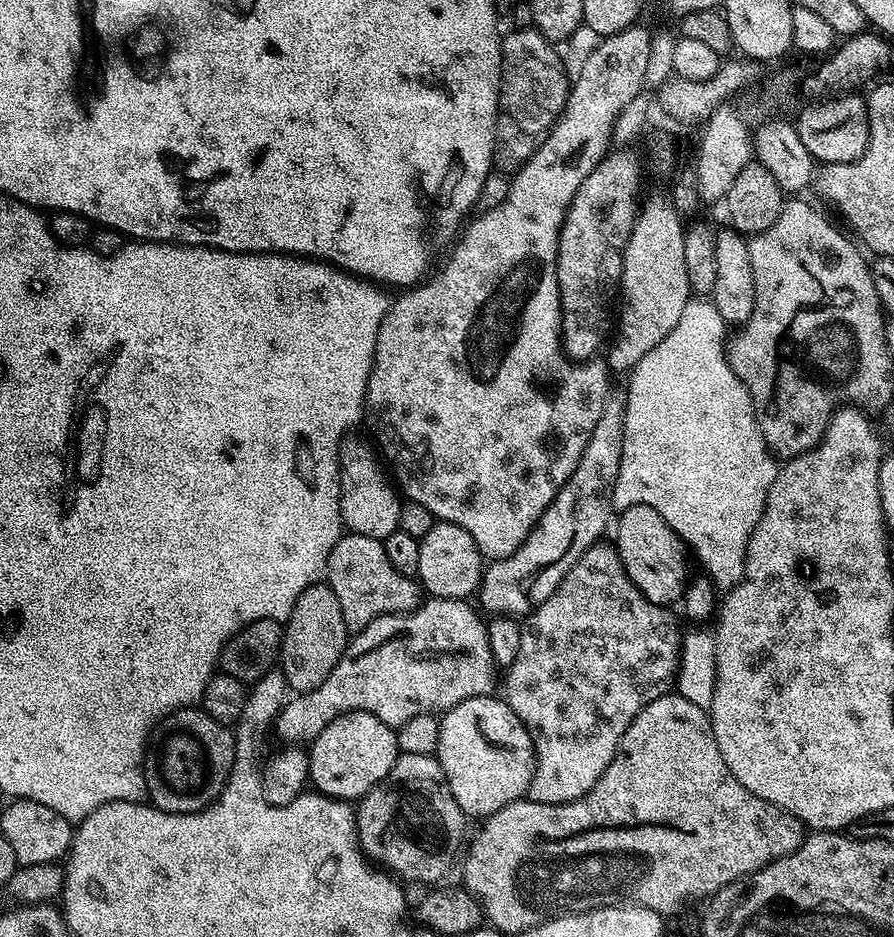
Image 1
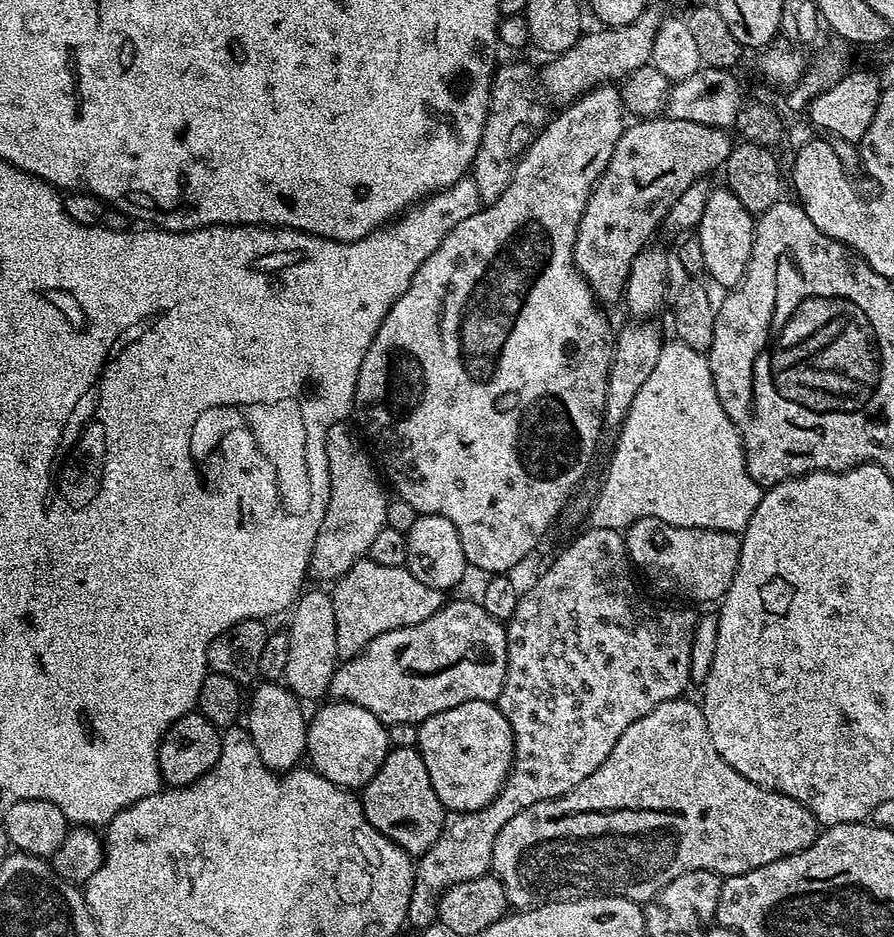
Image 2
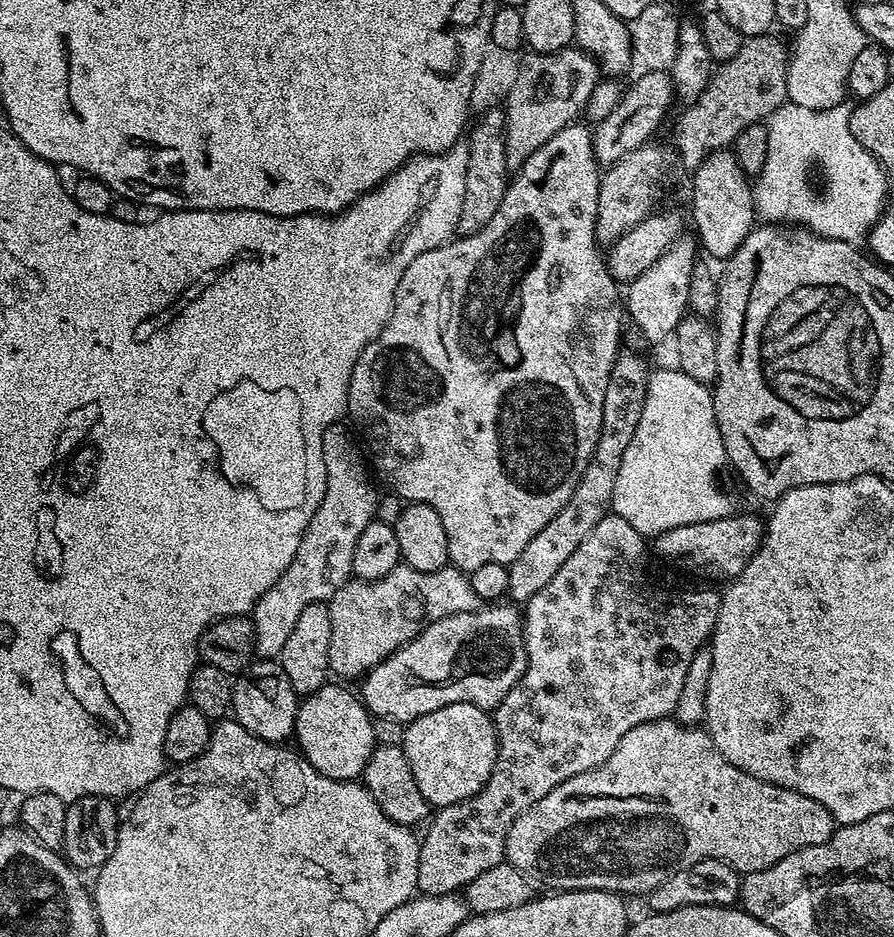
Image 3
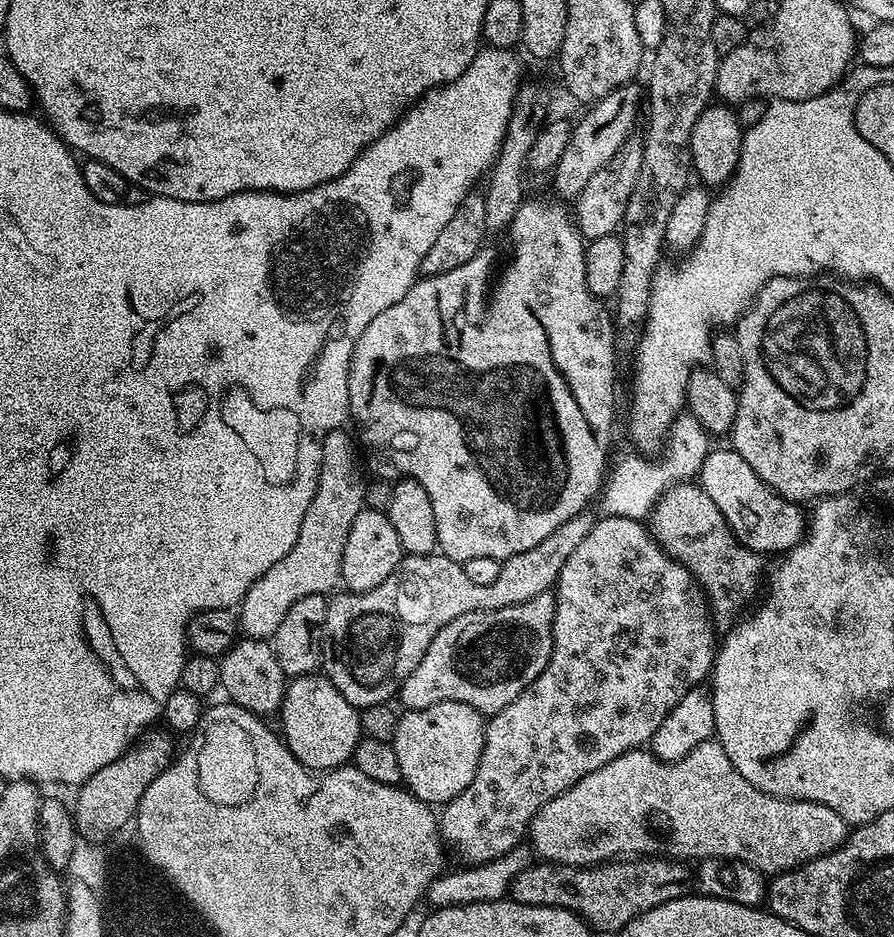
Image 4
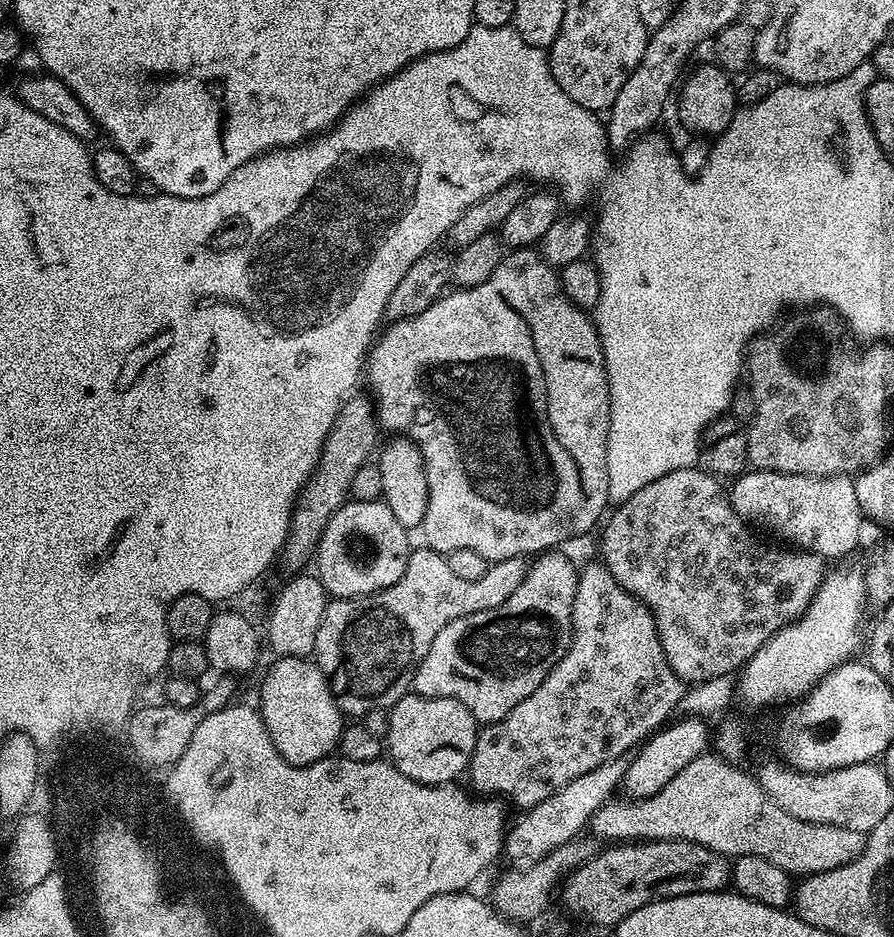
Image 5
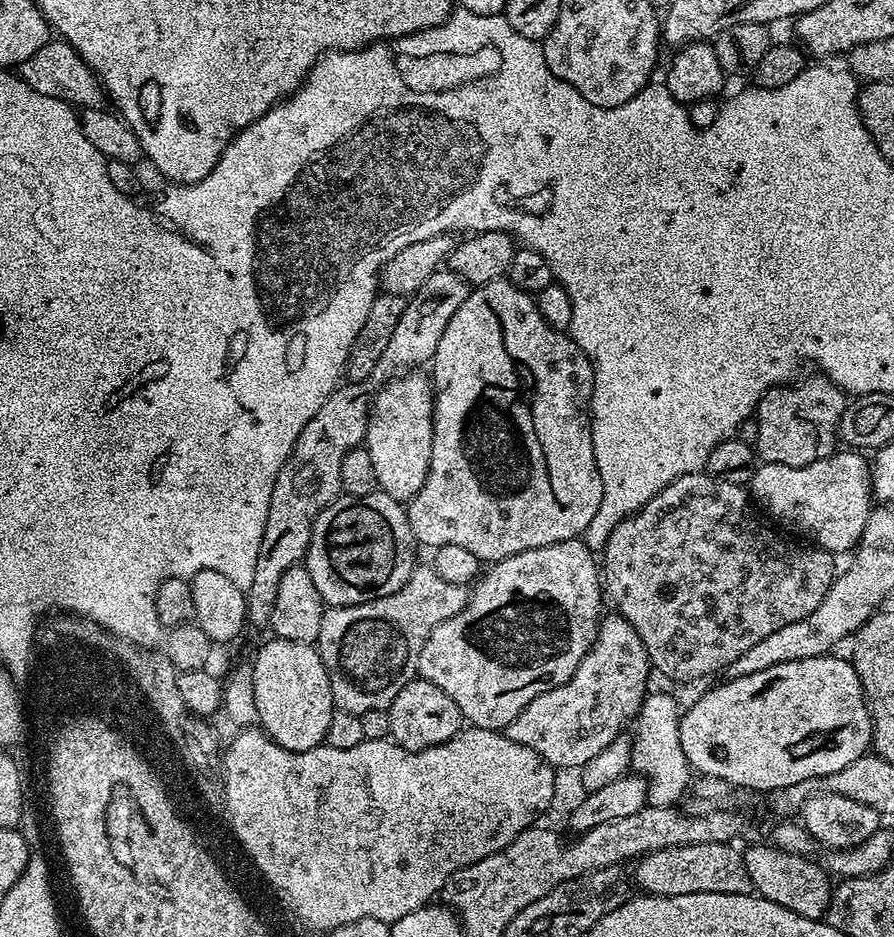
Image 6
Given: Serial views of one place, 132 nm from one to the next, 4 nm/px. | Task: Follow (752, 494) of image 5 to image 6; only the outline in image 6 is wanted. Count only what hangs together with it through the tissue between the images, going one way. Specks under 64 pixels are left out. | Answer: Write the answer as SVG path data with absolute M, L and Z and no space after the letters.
M837 450L831 456L818 462L810 462L810 466L778 466L761 463L757 467L750 485L750 496L757 505L760 504L777 520L781 529L789 528L792 532L805 532L811 543L827 552L841 554L851 553L859 544L866 530L866 518L874 507L872 495L872 467L869 457L856 450Z

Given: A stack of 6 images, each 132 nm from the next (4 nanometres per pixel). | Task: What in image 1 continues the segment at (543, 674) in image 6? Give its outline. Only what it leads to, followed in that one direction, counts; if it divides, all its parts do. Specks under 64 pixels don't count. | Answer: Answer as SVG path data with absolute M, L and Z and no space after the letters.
M428 598L412 612L383 616L370 622L370 626L366 626L349 639L347 646L349 653L364 653L353 660L351 655L344 655L338 666L330 670L330 678L326 678L326 682L322 682L318 690L293 695L281 707L280 715L276 717L274 732L291 745L304 746L316 740L318 734L322 734L322 730L326 730L326 726L334 722L334 718L347 712L374 714L374 718L395 730L402 722L410 722L410 718L418 714L443 714L449 708L458 706L458 702L466 702L466 698L489 695L493 691L492 687L495 684L497 687L498 684L498 665L490 654L490 638L485 617L468 603L467 599Z

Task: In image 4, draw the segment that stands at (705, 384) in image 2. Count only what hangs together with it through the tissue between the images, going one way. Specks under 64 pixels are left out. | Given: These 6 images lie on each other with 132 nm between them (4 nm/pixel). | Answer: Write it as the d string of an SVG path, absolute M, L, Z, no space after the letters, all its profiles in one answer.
M691 414L678 416L662 448L662 460L635 454L636 456L624 459L616 468L614 466L611 469L600 496L601 513L606 516L628 517L631 520L645 519L662 493L675 484L693 479L699 473L701 464L710 451L708 443L708 433Z

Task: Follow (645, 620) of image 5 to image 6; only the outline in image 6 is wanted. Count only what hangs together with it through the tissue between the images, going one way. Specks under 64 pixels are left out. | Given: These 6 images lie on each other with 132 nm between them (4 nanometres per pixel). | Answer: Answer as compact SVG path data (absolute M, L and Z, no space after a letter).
M605 615L601 619L592 649L584 655L571 678L546 694L538 694L538 698L534 698L534 702L530 702L526 710L522 710L522 714L518 714L518 718L514 718L514 722L507 726L506 735L511 740L522 746L530 746L530 750L534 750L557 770L579 770L595 755L601 754L602 750L622 735L628 723L631 725L637 719L640 707L650 692L650 665L646 646L642 646L642 638L638 638L638 630L634 630L634 626L630 626L630 622L626 622L624 616L611 615Z

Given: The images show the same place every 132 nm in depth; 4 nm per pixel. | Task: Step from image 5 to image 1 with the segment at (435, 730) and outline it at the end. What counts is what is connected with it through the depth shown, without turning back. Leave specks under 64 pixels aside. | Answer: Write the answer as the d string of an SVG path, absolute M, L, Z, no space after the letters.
M495 695L466 698L466 702L458 702L458 706L449 708L439 717L438 744L435 750L436 761L442 766L442 774L446 774L446 782L450 786L450 794L454 794L454 802L463 810L465 817L480 816L487 818L502 810L507 804L521 799L527 793L536 769L536 751L534 742L522 726L518 714L510 710L504 699Z

